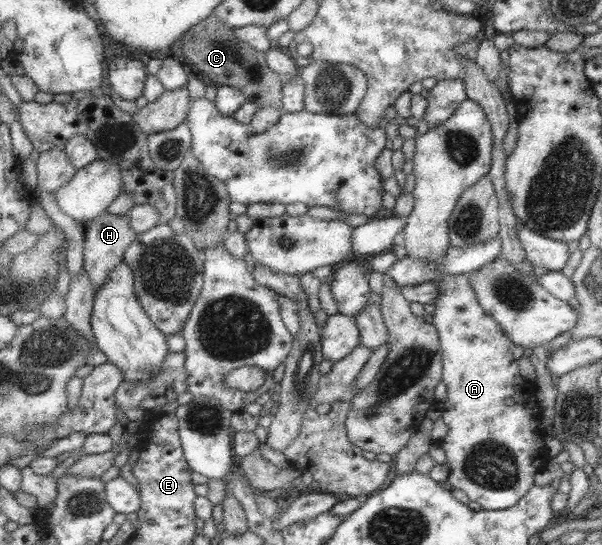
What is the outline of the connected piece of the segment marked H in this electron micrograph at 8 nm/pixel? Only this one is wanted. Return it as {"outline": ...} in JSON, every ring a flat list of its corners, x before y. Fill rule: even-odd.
{"outline":[[105,211,96,218,89,220,85,226,83,244,83,270,92,284,92,290,96,292,102,288,106,276,114,268,123,262,124,251,130,247,130,243,136,238,129,225,127,212,123,215,109,214]]}

